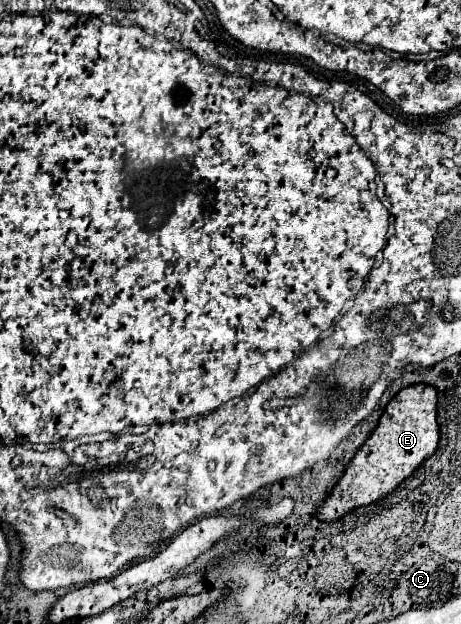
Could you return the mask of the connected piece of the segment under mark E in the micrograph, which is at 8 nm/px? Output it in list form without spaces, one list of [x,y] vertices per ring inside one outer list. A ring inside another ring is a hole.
[[[410,385],[406,389],[402,389],[386,407],[386,411],[382,413],[376,429],[372,431],[372,435],[364,441],[364,445],[356,451],[356,455],[350,459],[346,471],[340,475],[336,487],[330,491],[330,495],[326,497],[326,501],[320,505],[320,519],[326,521],[336,521],[338,517],[342,517],[346,511],[360,507],[362,503],[372,503],[382,499],[384,495],[388,495],[392,489],[398,487],[398,483],[402,483],[426,457],[430,457],[436,447],[438,447],[438,421],[436,421],[436,399],[438,399],[438,391],[434,391],[434,387],[430,385]]]

